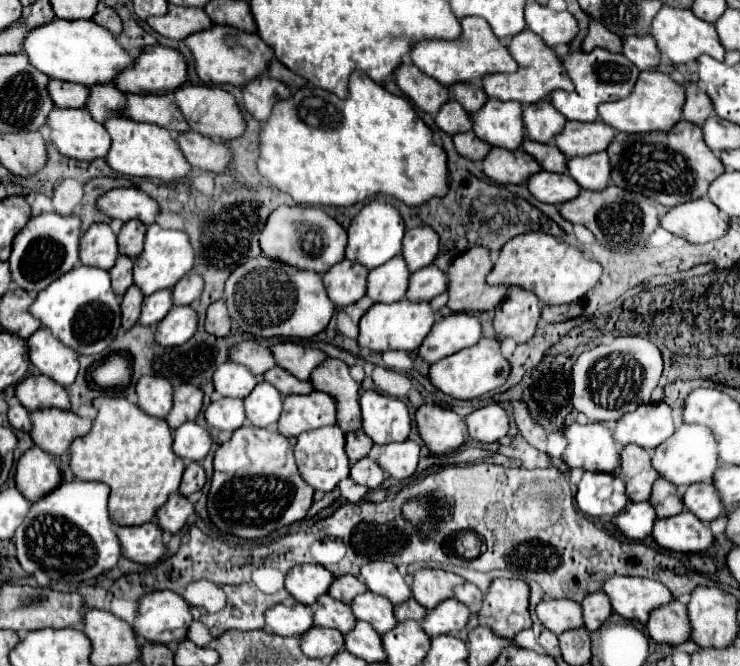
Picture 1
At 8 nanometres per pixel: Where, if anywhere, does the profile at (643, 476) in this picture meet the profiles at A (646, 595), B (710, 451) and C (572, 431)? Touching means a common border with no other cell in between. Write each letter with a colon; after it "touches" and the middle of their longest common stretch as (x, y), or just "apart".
A: apart
B: touches (652, 465)
C: touches (619, 463)

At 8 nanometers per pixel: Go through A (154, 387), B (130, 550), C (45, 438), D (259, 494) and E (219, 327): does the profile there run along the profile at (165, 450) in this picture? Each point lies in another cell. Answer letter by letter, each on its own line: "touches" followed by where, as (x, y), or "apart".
A: touches (148, 413)
B: touches (134, 525)
C: touches (74, 439)
D: apart
E: apart

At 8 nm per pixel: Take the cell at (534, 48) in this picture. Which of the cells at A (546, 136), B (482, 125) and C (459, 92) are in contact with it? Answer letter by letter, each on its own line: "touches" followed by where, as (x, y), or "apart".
A: touches (537, 101)
B: touches (508, 100)
C: touches (484, 89)

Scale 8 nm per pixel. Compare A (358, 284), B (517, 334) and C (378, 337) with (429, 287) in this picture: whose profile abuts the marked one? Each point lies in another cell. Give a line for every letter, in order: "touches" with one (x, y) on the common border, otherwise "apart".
A: apart
B: apart
C: touches (416, 300)

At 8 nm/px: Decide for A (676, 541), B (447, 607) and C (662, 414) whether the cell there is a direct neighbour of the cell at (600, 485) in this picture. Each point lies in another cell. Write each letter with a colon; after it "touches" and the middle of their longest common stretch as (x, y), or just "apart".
A: apart
B: apart
C: apart

